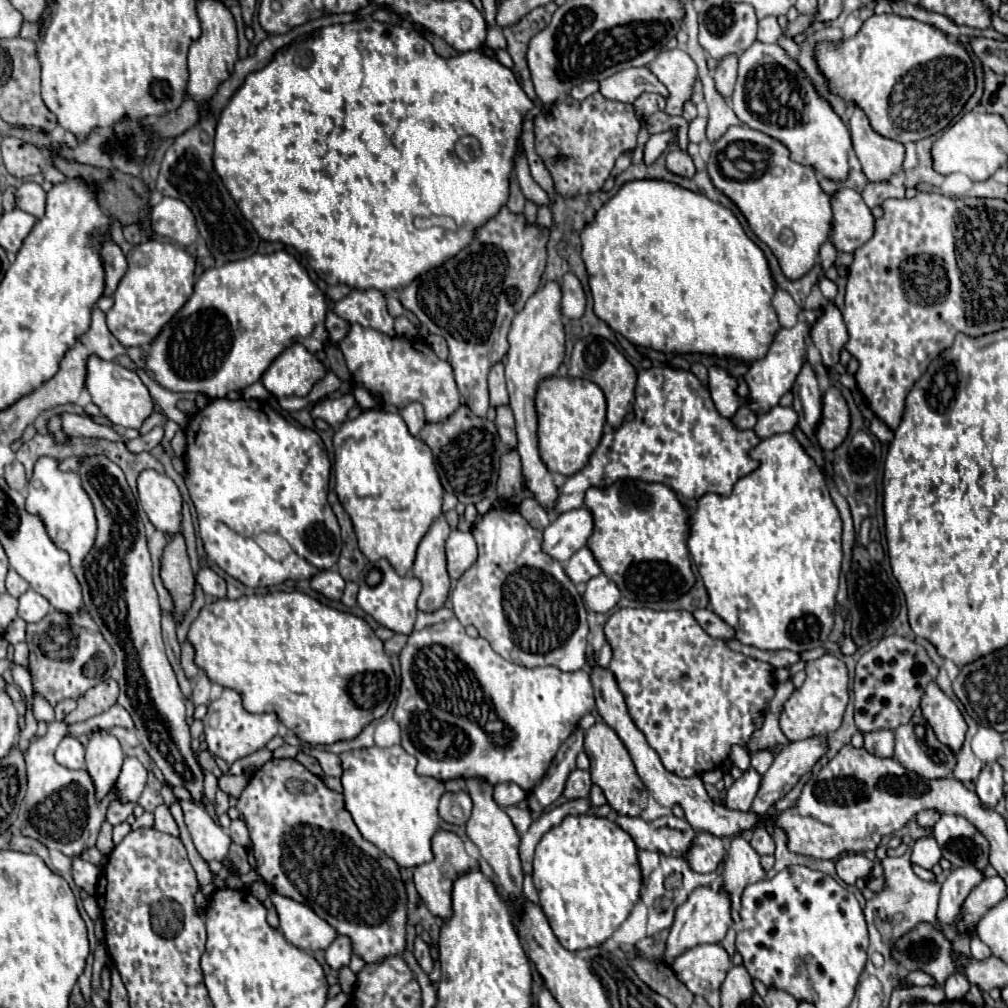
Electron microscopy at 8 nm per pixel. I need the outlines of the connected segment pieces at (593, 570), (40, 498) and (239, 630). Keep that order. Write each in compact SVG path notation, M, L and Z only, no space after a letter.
M583 547L569 559L569 565L565 571L573 583L587 583L589 579L593 579L601 573L601 567L595 561L591 549Z
M43 457L35 465L35 473L27 487L27 509L31 513L37 513L47 527L47 533L51 541L69 553L71 567L79 567L85 559L85 555L91 551L97 535L95 525L95 513L89 495L81 487L81 479L77 473L63 473L57 469L57 461Z
M275 591L275 593L253 593L253 595L245 595L241 599L235 599L235 601L227 601L227 599L221 599L221 601L215 601L211 605L205 605L199 613L199 617L193 621L191 629L189 629L189 635L187 639L193 643L195 647L195 661L199 667L203 667L207 671L207 677L223 687L229 687L229 689L235 689L241 697L243 697L243 707L249 711L249 713L277 713L279 721L291 729L301 741L305 743L311 743L311 745L331 745L331 743L337 743L337 741L349 741L349 739L355 739L371 721L375 719L381 719L389 705L395 701L395 695L397 695L397 677L393 673L393 665L391 665L391 659L389 655L385 653L385 647L383 647L383 641L373 633L373 629L369 627L369 623L361 617L355 617L351 613L345 613L345 611L337 611L333 607L327 607L323 603L319 603L317 599L305 595L305 593L299 593L299 591L291 591L291 593L285 593L285 591Z

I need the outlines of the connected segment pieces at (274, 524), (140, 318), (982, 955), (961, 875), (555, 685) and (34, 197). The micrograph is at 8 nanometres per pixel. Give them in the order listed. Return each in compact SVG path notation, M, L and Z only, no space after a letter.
M211 399L185 429L187 437L187 479L185 485L197 509L199 525L221 521L233 533L249 537L259 533L281 535L293 551L319 571L331 569L341 553L341 529L327 503L331 463L321 437L313 429L295 427L285 421L263 399Z
M151 239L135 245L127 253L127 263L129 269L115 291L115 303L107 313L107 327L123 347L149 347L193 293L195 261L185 249Z
M971 937L971 955L977 961L983 961L983 959L987 959L991 955L991 949L979 937Z
M969 865L969 867L957 867L953 869L941 887L941 899L937 917L943 925L949 925L959 915L959 905L965 901L965 897L971 893L973 887L977 887L985 879L983 871Z
M457 619L413 631L399 659L401 693L393 719L401 727L401 745L417 759L417 773L437 781L481 777L491 785L511 781L531 791L541 783L561 743L577 729L583 715L591 713L595 707L587 671L563 673L557 667L529 669L511 663L493 651L483 637L469 637Z
M27 181L17 189L15 197L17 197L17 207L21 211L25 211L37 219L43 217L43 213L45 213L45 191L41 189L41 185Z

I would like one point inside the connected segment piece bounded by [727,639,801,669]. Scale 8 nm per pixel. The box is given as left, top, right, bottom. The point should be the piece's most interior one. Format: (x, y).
(778, 659)

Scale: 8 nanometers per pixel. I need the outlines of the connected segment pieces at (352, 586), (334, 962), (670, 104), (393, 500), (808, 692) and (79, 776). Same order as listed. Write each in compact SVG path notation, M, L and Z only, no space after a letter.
M347 583L347 587L345 587L345 593L343 593L343 605L347 605L347 607L353 607L353 605L357 605L357 591L359 591L359 585L357 583Z
M339 935L325 951L325 961L329 963L331 969L341 969L341 967L347 967L349 965L349 959L351 959L351 941L349 937L343 937Z
M683 49L661 51L657 59L651 63L651 71L669 91L665 111L669 115L681 115L683 105L693 95L693 87L697 81L695 61Z
M369 409L355 419L343 421L333 435L333 447L335 447L335 491L343 509L349 513L353 521L361 553L369 561L385 557L393 565L393 569L397 569L397 573L409 573L417 543L427 533L433 519L441 515L443 503L443 487L437 477L429 447L419 437L413 437L409 433L399 413L389 413L383 409Z
M825 653L823 657L815 661L807 661L805 669L807 677L799 689L793 691L789 701L785 703L785 709L781 713L781 731L789 741L799 741L801 737L813 737L813 735L829 735L839 729L845 707L849 703L849 677L845 663Z
M51 721L47 725L47 733L43 737L33 737L27 751L27 793L19 809L21 833L25 837L41 841L47 849L59 849L67 857L81 855L83 849L95 845L101 823L105 821L107 801L115 795L111 793L101 805L95 803L95 789L89 773L85 769L71 771L59 765L53 757L55 747L67 735L67 723Z

